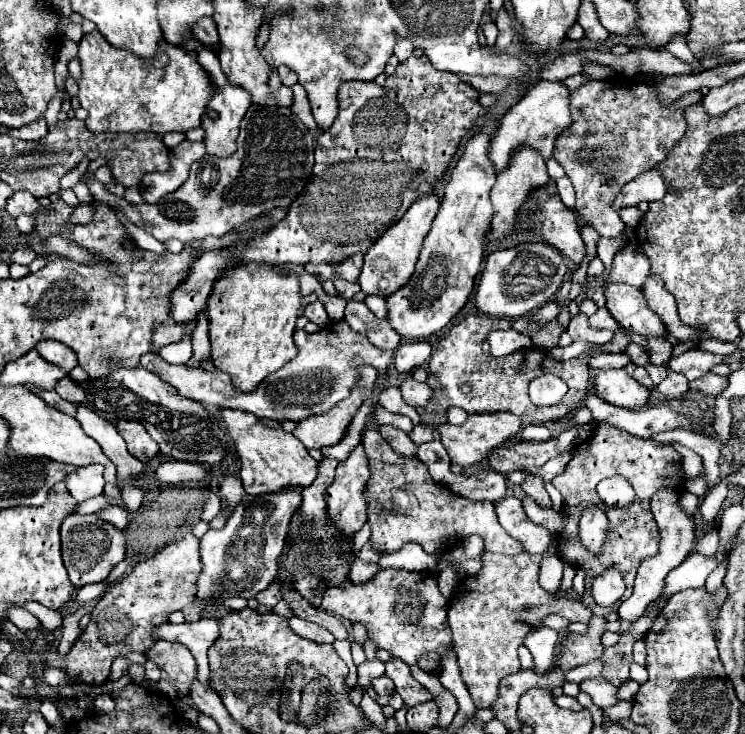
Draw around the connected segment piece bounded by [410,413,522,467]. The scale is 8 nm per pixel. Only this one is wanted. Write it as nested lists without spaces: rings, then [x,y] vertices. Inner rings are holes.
[[[482,413],[482,415],[468,415],[468,419],[464,421],[464,425],[444,423],[444,425],[432,427],[432,425],[418,423],[410,431],[410,439],[416,445],[422,445],[422,443],[434,441],[436,433],[438,433],[438,437],[440,437],[444,449],[448,451],[452,463],[468,467],[468,465],[474,465],[474,463],[482,461],[484,455],[488,455],[492,449],[510,443],[520,433],[520,427],[522,427],[522,421],[516,415],[512,415],[512,413]]]

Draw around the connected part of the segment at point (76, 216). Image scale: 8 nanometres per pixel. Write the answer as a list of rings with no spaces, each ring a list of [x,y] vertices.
[[[78,205],[72,213],[74,223],[88,223],[92,219],[92,207],[90,205]]]

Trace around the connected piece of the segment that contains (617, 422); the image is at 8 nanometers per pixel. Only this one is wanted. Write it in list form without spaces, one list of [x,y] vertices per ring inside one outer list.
[[[592,395],[586,399],[586,407],[592,411],[594,421],[610,423],[618,429],[630,431],[636,437],[652,437],[654,433],[668,431],[668,429],[694,429],[694,421],[668,405],[662,407],[646,407],[640,411],[624,411],[604,403],[600,397]]]

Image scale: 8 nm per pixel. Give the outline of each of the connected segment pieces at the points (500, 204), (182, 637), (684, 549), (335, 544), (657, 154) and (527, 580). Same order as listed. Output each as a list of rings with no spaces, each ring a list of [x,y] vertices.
[[[530,147],[526,149],[518,149],[512,155],[510,165],[504,169],[504,173],[498,175],[496,185],[490,191],[490,199],[492,199],[492,221],[490,221],[490,229],[486,233],[486,243],[490,241],[498,241],[502,237],[508,237],[516,231],[516,217],[522,211],[524,201],[530,197],[530,193],[538,187],[544,187],[548,183],[548,173],[544,167],[544,159],[538,155],[538,151],[532,151]]]
[[[202,617],[198,621],[190,621],[190,623],[180,623],[180,625],[172,625],[172,623],[162,623],[160,627],[154,627],[154,639],[156,641],[176,641],[186,645],[192,655],[198,661],[198,679],[202,685],[208,683],[210,677],[210,669],[208,669],[208,657],[206,651],[208,647],[216,641],[218,637],[218,621],[212,617]]]
[[[664,485],[664,487],[660,487],[654,493],[654,497],[650,499],[650,505],[652,505],[652,513],[654,513],[654,519],[658,523],[658,529],[660,529],[660,547],[658,547],[656,555],[646,557],[640,563],[638,575],[636,575],[636,581],[634,581],[634,593],[618,607],[618,619],[620,621],[626,621],[626,619],[628,621],[636,621],[636,619],[640,619],[644,615],[646,607],[662,595],[666,575],[674,567],[678,567],[692,553],[692,549],[694,549],[696,523],[694,523],[694,517],[690,517],[680,507],[680,491],[672,489],[672,485]]]
[[[336,459],[320,461],[320,473],[318,473],[316,481],[302,491],[300,515],[294,515],[294,519],[290,521],[290,531],[288,531],[288,541],[292,541],[292,545],[286,549],[286,555],[282,561],[284,567],[288,567],[288,571],[292,571],[296,591],[300,595],[304,595],[304,599],[308,599],[310,603],[312,603],[314,591],[320,581],[326,581],[328,587],[340,585],[342,581],[348,579],[350,565],[354,561],[352,539],[344,539],[344,535],[340,535],[338,531],[332,531],[332,527],[328,527],[326,515],[324,515],[324,507],[326,507],[324,491],[334,481],[336,465],[338,465]]]
[[[612,77],[610,81],[586,81],[570,95],[570,111],[572,123],[566,131],[562,131],[554,143],[554,159],[564,167],[566,175],[570,177],[574,191],[576,191],[576,205],[574,211],[590,223],[602,237],[620,239],[624,231],[624,223],[618,217],[618,211],[610,207],[616,191],[624,187],[624,183],[636,179],[644,171],[650,171],[656,163],[664,161],[668,151],[678,143],[678,139],[686,131],[684,109],[698,103],[702,99],[700,91],[692,91],[682,95],[680,101],[672,103],[670,107],[662,107],[654,95],[654,89],[640,83],[634,77]]]
[[[482,553],[484,567],[480,573],[470,575],[462,581],[456,597],[450,603],[448,609],[448,623],[452,629],[452,641],[458,653],[458,665],[462,671],[462,681],[466,683],[472,701],[476,709],[488,709],[498,699],[500,681],[507,675],[520,669],[518,660],[518,647],[522,645],[524,637],[532,629],[540,629],[540,619],[546,615],[562,615],[568,621],[584,621],[588,623],[592,617],[592,611],[578,599],[566,599],[566,597],[552,597],[546,593],[538,583],[538,569],[542,563],[542,555],[516,555],[516,557],[504,557],[498,553]]]

